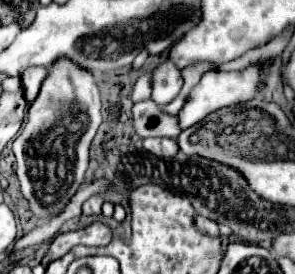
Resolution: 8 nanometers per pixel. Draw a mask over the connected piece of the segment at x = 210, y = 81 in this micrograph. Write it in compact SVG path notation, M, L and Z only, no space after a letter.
M249 65L247 69L243 71L207 71L203 73L201 81L191 89L191 93L187 95L185 99L185 105L183 109L177 113L177 119L179 119L179 127L181 129L187 129L195 123L199 123L201 119L205 119L211 111L217 111L221 107L227 107L231 103L243 103L247 99L253 99L255 97L255 91L257 87L261 85L261 75L259 75L259 69L255 65Z

